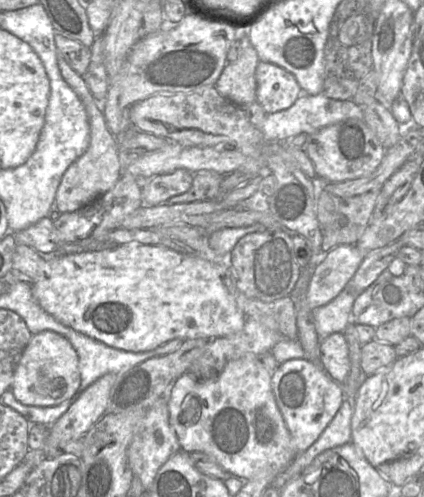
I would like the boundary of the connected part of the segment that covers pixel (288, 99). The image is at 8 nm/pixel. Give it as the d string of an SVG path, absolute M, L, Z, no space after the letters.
M259 61L255 80L256 101L267 114L285 110L299 98L301 87L294 75L276 64Z

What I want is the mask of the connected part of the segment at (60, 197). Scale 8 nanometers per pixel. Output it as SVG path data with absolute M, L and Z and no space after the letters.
M60 54L58 66L64 80L82 101L90 126L90 143L87 150L67 168L56 192L54 211L66 213L81 209L110 190L121 177L123 169L116 137L108 129L102 108L96 104L83 76L76 73Z

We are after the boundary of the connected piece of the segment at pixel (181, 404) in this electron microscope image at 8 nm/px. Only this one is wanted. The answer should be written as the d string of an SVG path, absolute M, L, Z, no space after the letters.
M254 354L228 362L218 378L213 380L198 382L189 373L182 374L165 396L170 424L178 437L181 449L187 453L199 451L207 454L223 469L241 480L251 480L262 470L274 470L278 471L278 474L284 471L298 453L276 404L271 379L272 373Z

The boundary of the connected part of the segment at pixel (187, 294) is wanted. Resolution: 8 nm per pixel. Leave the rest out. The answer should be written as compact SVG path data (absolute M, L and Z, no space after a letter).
M139 242L115 249L45 256L45 270L31 286L39 305L56 320L108 346L130 352L153 350L173 339L211 340L232 335L243 329L246 319L226 288L218 263Z

